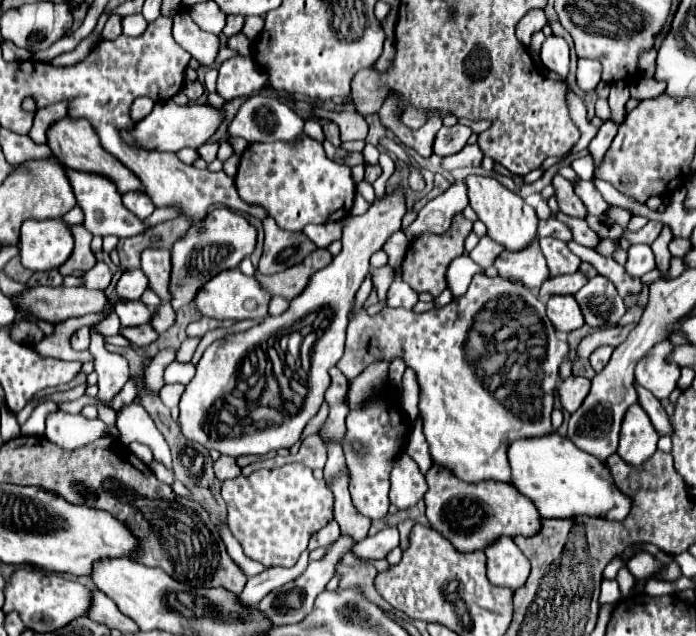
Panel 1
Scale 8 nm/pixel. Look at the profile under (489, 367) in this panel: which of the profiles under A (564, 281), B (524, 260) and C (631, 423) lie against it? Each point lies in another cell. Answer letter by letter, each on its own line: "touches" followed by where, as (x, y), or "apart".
A: touches (539, 299)
B: touches (528, 288)
C: apart

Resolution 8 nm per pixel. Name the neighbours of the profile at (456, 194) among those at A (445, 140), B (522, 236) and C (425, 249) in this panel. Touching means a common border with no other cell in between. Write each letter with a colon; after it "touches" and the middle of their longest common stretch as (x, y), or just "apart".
A: apart
B: touches (467, 192)
C: touches (436, 233)

